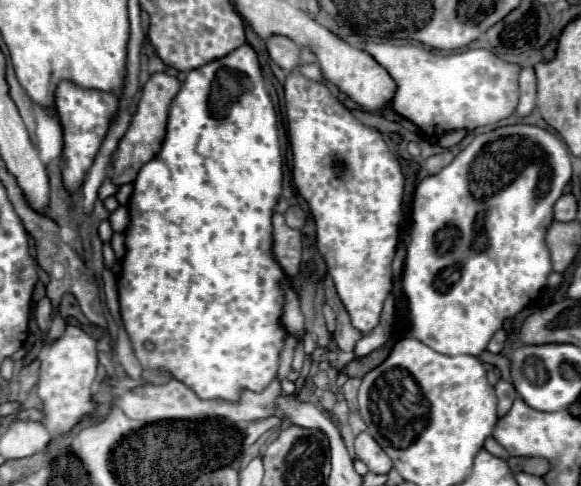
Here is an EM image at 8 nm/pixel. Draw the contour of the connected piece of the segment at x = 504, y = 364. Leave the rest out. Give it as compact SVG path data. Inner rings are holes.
M487 350L483 351L479 358L482 362L497 367L502 373L502 377L506 380L510 380L510 361L508 358L500 354L490 353Z

